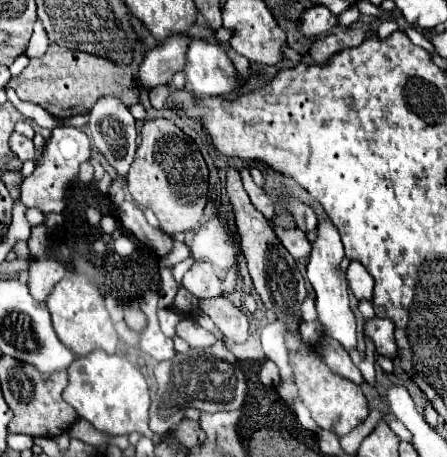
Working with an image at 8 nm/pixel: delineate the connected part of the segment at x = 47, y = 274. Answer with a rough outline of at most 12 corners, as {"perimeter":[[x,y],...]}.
{"perimeter":[[54,258],[32,260],[30,294],[46,300],[66,268]]}

